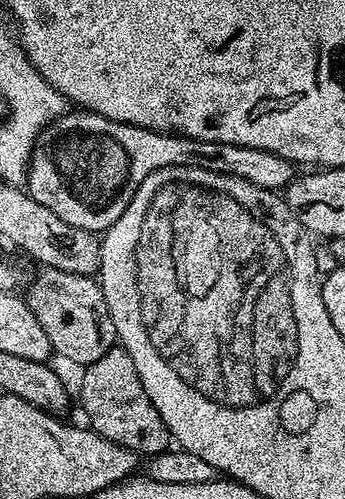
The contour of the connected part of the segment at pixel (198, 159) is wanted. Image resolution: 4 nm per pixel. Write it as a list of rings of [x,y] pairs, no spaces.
[[[66,111],[61,117],[50,121],[37,137],[37,144],[29,156],[27,192],[35,199],[35,203],[43,203],[47,211],[55,211],[55,215],[59,215],[63,223],[71,223],[71,227],[83,227],[87,231],[101,235],[113,226],[115,219],[119,219],[123,211],[127,211],[127,203],[131,203],[133,193],[139,191],[139,183],[143,183],[147,175],[163,167],[184,165],[203,167],[206,173],[231,175],[255,187],[274,191],[284,190],[285,186],[293,182],[295,176],[292,161],[283,159],[283,155],[275,155],[271,151],[259,151],[259,147],[239,147],[235,143],[215,143],[171,133],[157,133],[154,129],[112,121],[98,113]]]

